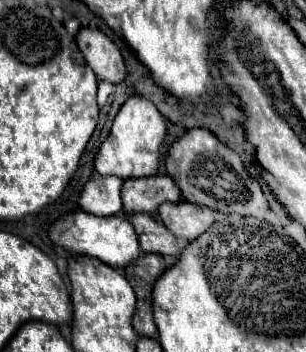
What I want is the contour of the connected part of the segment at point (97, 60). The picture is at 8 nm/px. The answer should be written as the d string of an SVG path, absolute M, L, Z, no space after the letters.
M83 27L77 31L75 41L85 57L85 61L91 65L95 75L99 79L105 79L109 83L121 83L125 77L125 63L121 57L119 47L99 29Z

